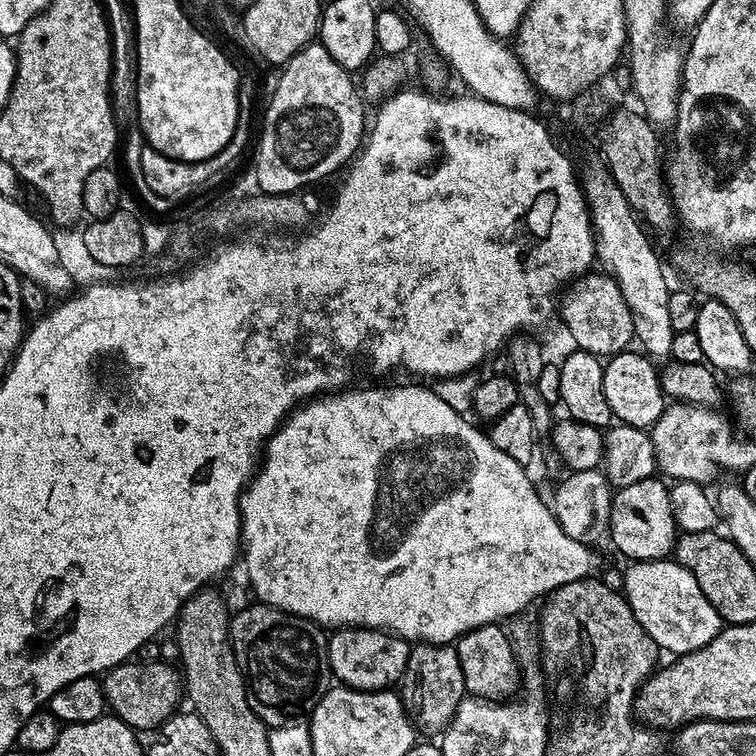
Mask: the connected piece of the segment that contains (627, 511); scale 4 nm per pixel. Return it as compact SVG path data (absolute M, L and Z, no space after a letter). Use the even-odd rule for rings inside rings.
M649 478L634 486L615 489L608 519L607 535L612 544L628 560L663 560L673 555L678 529L668 497L669 485L663 479Z

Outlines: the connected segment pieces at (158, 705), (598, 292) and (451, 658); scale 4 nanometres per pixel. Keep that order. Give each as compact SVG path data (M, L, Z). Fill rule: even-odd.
M125 662L117 668L109 668L103 673L104 699L111 715L117 716L131 728L159 729L165 720L171 718L177 711L176 703L182 700L182 676L176 672L171 663L157 662L155 664L141 664L139 662Z
M585 275L571 287L563 297L562 312L564 308L565 314L572 316L572 325L569 326L568 332L576 343L573 345L579 351L589 352L601 358L611 358L616 353L625 351L633 343L636 331L632 311L630 306L626 306L626 298L622 298L622 290L611 276L592 275Z
M417 643L408 653L404 678L398 685L398 692L401 697L410 701L415 723L421 729L429 728L430 731L439 733L447 728L458 706L466 698L462 666L459 665L455 647L446 644Z

